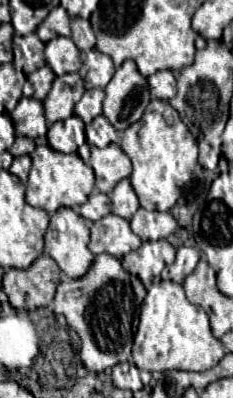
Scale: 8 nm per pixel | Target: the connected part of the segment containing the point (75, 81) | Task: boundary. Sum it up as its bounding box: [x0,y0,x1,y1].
[43,73,85,125]

